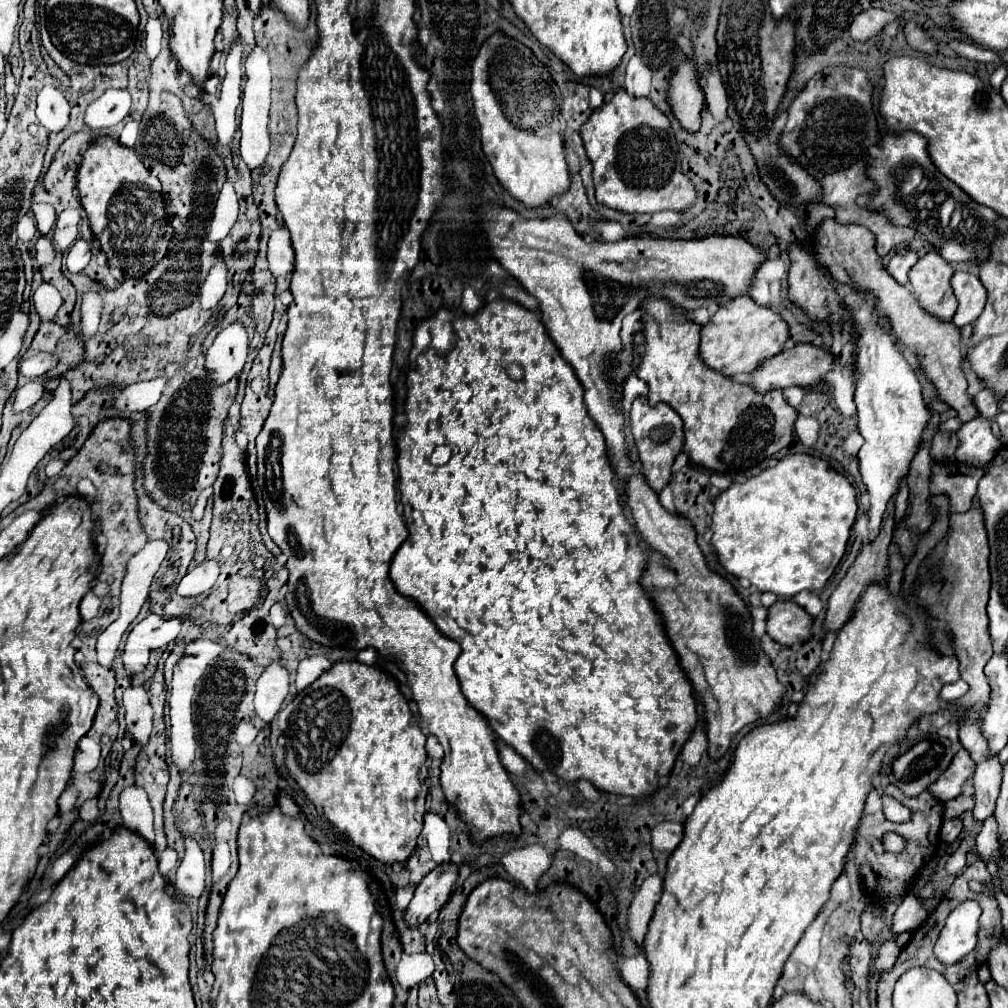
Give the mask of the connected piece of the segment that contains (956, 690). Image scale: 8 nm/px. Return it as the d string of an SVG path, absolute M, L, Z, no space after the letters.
M957 680L957 682L951 682L951 684L943 686L939 694L941 694L941 698L943 698L943 700L947 700L947 702L953 702L953 700L961 698L965 692L967 692L967 684L965 684L963 680Z

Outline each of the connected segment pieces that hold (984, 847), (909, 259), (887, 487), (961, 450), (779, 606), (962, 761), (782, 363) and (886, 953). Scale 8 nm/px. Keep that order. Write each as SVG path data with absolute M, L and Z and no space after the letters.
M991 816L991 818L987 818L983 822L983 830L977 836L977 848L979 848L979 854L981 854L983 860L991 858L993 844L995 844L995 852L997 852L999 844L997 844L997 822L995 822L995 816Z
M901 250L901 252L897 252L895 256L891 256L891 260L889 260L889 264L887 264L887 270L889 270L889 274L891 274L899 284L905 286L905 284L909 282L907 274L909 274L909 270L915 266L917 260L919 260L917 252L913 252L913 250Z
M851 292L845 302L853 304L855 298L859 300L859 308L853 310L853 320L859 330L855 404L859 414L859 432L865 438L865 444L859 450L859 470L869 492L869 542L873 542L879 534L887 502L899 492L901 480L907 476L911 458L915 458L915 450L919 450L927 424L921 424L921 386L913 364L905 362L893 338L871 320L875 312L871 306L873 298Z
M983 416L963 424L955 434L959 440L955 456L965 464L987 466L991 458L1001 450L999 438L991 432L991 422Z
M777 600L769 606L767 634L781 646L795 646L807 640L813 618L793 600Z
M961 748L951 760L949 768L929 786L929 792L935 794L935 798L941 798L941 802L953 800L961 794L963 784L973 776L973 772L975 772L975 762L967 754L967 750Z
M795 344L789 350L779 352L777 356L769 358L767 362L759 364L759 370L749 374L749 386L757 392L769 392L769 390L783 390L787 386L801 386L809 388L819 384L825 374L833 368L833 356L827 348L823 346L813 346L813 344Z
M903 932L903 934L899 934L897 938L883 942L883 944L879 946L879 952L877 952L877 958L875 958L873 968L875 968L879 974L883 974L885 970L891 970L891 966L897 962L897 958L899 958L903 946L909 942L909 938L911 938L911 932Z

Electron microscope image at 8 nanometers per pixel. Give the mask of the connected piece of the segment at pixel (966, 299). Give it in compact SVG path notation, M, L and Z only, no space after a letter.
M955 272L951 278L951 288L959 302L957 314L953 316L953 324L957 328L965 324L973 324L981 316L987 300L981 280L969 272Z

